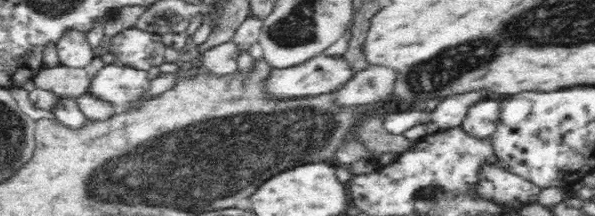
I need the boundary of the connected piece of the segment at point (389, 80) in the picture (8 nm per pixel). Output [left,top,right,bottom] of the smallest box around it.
[334,64,396,105]

